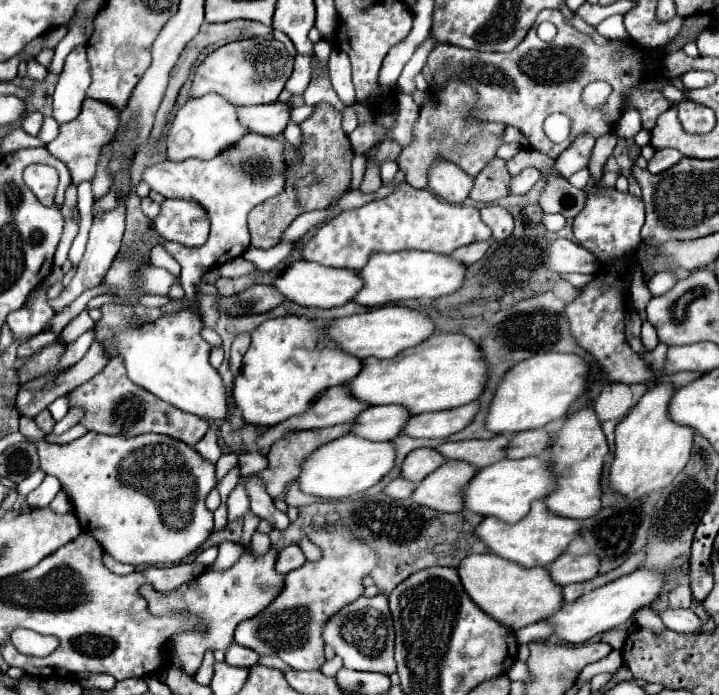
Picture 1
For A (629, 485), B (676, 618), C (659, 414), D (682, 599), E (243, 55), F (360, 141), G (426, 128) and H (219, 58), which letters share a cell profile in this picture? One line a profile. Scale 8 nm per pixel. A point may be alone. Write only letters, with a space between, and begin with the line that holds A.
A C
B
D
E H
F
G

